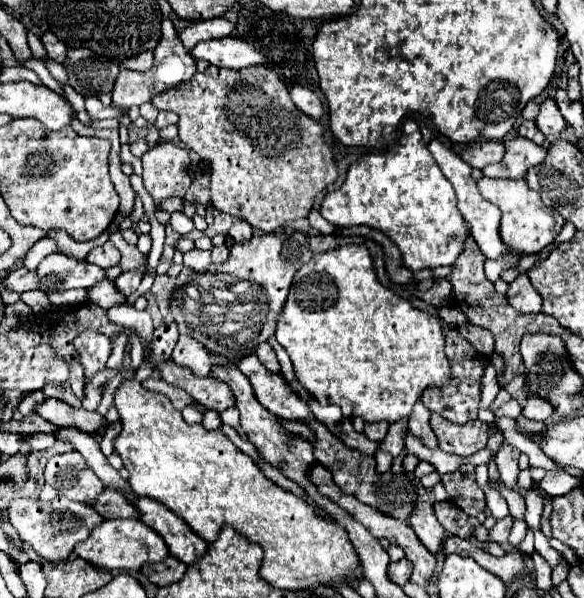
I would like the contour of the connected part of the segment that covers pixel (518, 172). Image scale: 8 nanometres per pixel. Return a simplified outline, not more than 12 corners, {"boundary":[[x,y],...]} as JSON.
{"boundary":[[515,136],[503,140],[501,162],[483,168],[489,178],[523,178],[547,148]]}

